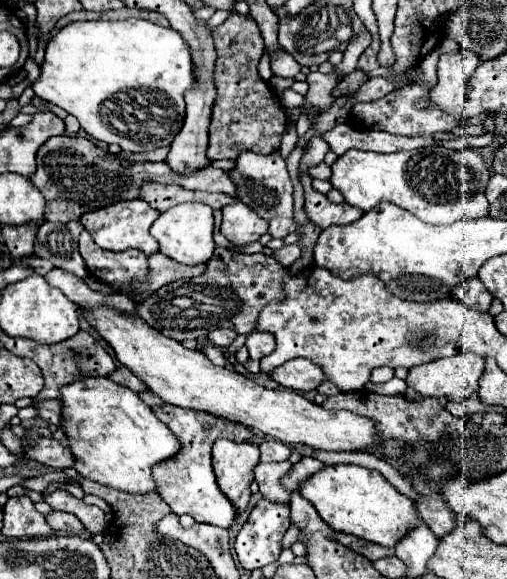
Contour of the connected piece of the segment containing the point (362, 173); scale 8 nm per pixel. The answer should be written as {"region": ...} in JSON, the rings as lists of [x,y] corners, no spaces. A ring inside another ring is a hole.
{"region":[[[424,147],[388,155],[350,149],[340,155],[330,169],[332,187],[344,195],[346,203],[360,207],[362,211],[370,211],[370,207],[388,199],[426,223],[456,223],[462,219],[488,217],[488,201],[480,191],[480,181],[488,181],[490,171],[472,149],[454,151]]]}

